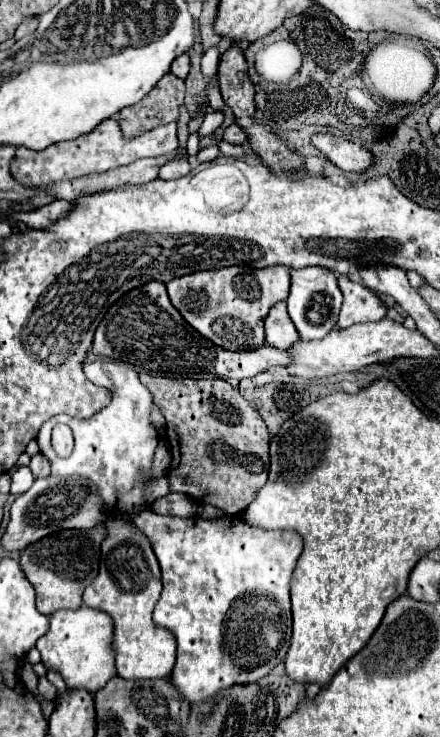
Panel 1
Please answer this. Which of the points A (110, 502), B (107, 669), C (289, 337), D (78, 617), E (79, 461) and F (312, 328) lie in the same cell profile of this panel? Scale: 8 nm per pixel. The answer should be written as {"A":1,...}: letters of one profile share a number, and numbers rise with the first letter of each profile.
{"A":1,"B":2,"C":3,"D":2,"E":1,"F":4}

